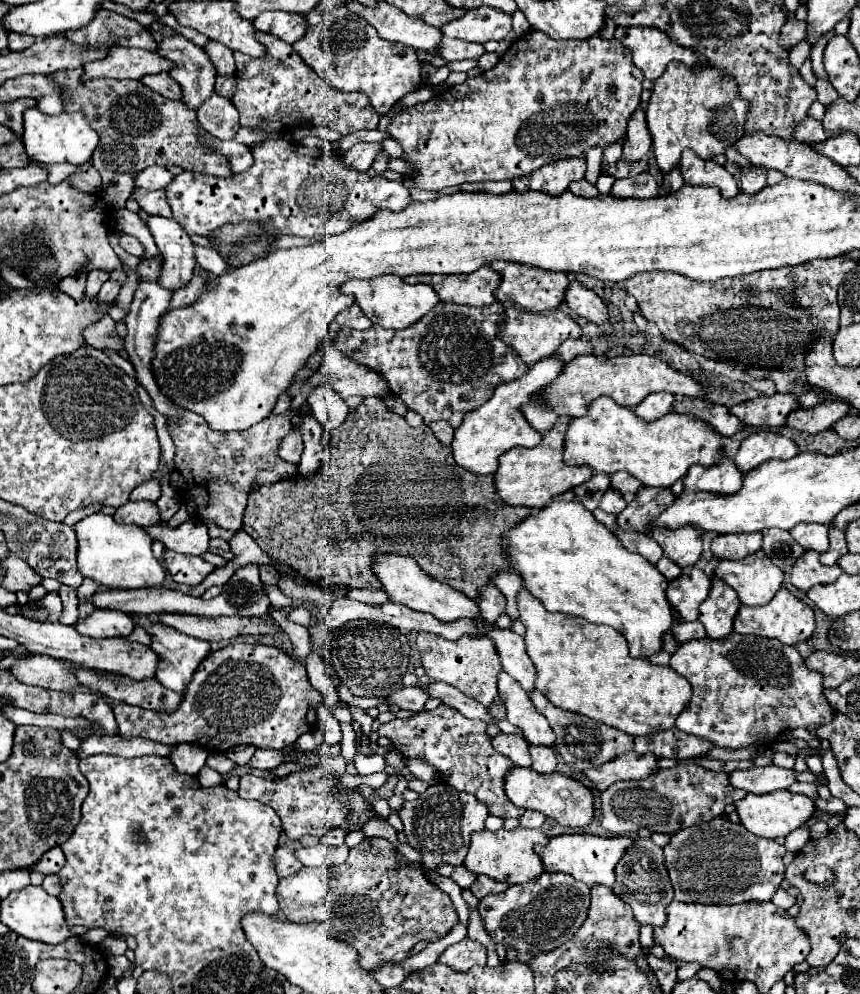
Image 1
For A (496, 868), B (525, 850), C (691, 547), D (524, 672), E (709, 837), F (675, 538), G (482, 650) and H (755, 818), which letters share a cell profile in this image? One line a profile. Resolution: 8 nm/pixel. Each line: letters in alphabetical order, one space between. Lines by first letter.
A B
C F
D
E
G
H

